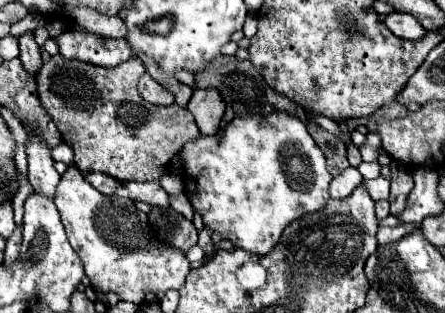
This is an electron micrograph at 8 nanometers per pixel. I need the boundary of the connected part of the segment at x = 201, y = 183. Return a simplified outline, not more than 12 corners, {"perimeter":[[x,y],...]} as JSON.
{"perimeter":[[236,116],[180,154],[212,232],[268,254],[330,198],[304,122]]}

